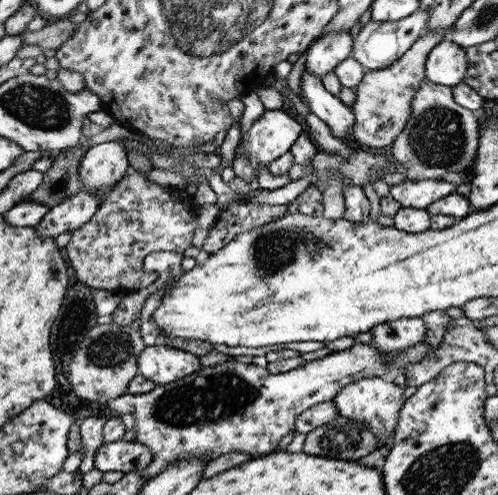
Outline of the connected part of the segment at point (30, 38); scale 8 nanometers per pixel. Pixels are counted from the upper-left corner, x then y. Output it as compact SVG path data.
M62 18L49 22L45 27L37 31L25 30L22 32L25 43L32 46L40 46L42 51L56 50L65 40L73 35L75 26L72 21Z

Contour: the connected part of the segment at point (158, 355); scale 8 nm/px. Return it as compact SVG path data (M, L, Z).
M158 342L145 346L137 358L139 373L155 385L166 385L196 372L202 365L198 356Z

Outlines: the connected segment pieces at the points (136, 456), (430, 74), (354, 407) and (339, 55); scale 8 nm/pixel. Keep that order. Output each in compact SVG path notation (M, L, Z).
M137 440L102 443L94 455L94 466L104 472L128 473L144 470L153 459L151 450Z
M444 38L430 50L424 75L430 82L453 87L463 81L467 66L466 49Z
M373 376L372 378L361 378L341 389L332 401L337 406L340 415L369 424L369 429L381 444L380 447L393 446L394 429L398 424L403 403L406 401L404 390L405 387L397 386L394 382L384 382L381 377Z
M350 30L327 32L316 38L306 50L305 68L314 76L323 77L351 56L353 38Z

